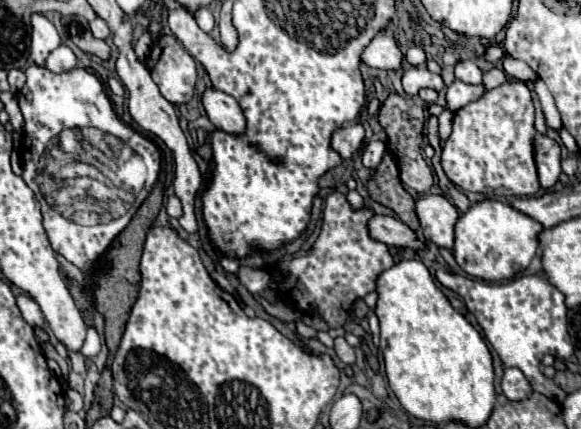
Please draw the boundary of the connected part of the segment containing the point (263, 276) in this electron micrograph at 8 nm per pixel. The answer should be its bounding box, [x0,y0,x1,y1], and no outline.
[238,267,268,293]

